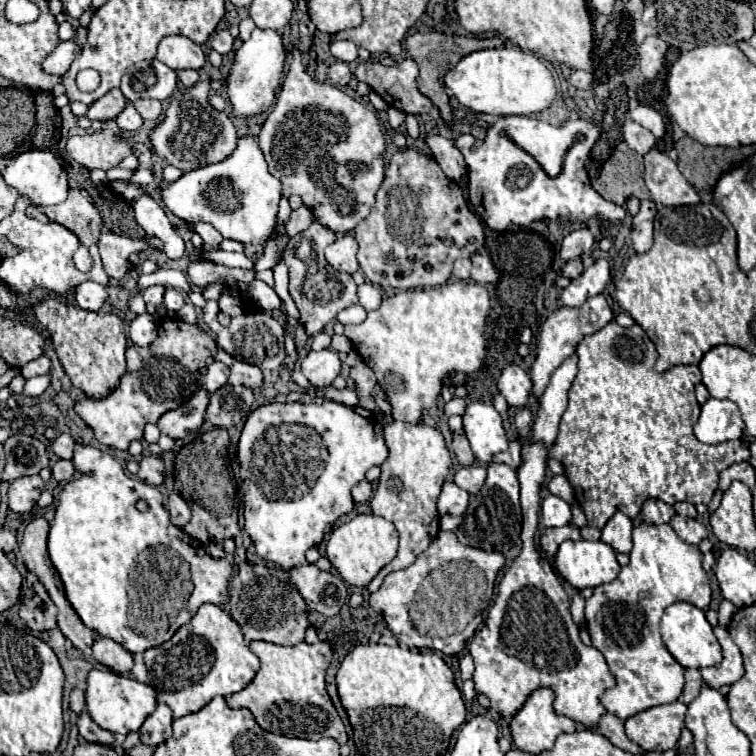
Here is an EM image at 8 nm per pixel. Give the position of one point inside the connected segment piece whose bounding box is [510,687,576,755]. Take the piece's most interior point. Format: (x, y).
(534, 728)

